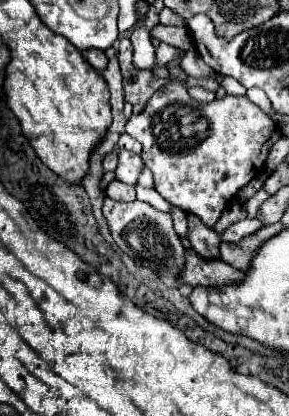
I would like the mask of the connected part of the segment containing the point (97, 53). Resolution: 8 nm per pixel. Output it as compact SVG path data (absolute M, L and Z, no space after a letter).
M86 49L86 51L84 51L84 57L86 57L88 63L90 63L94 69L98 69L98 71L102 71L102 69L106 67L106 63L108 63L104 51L100 51L100 49Z

